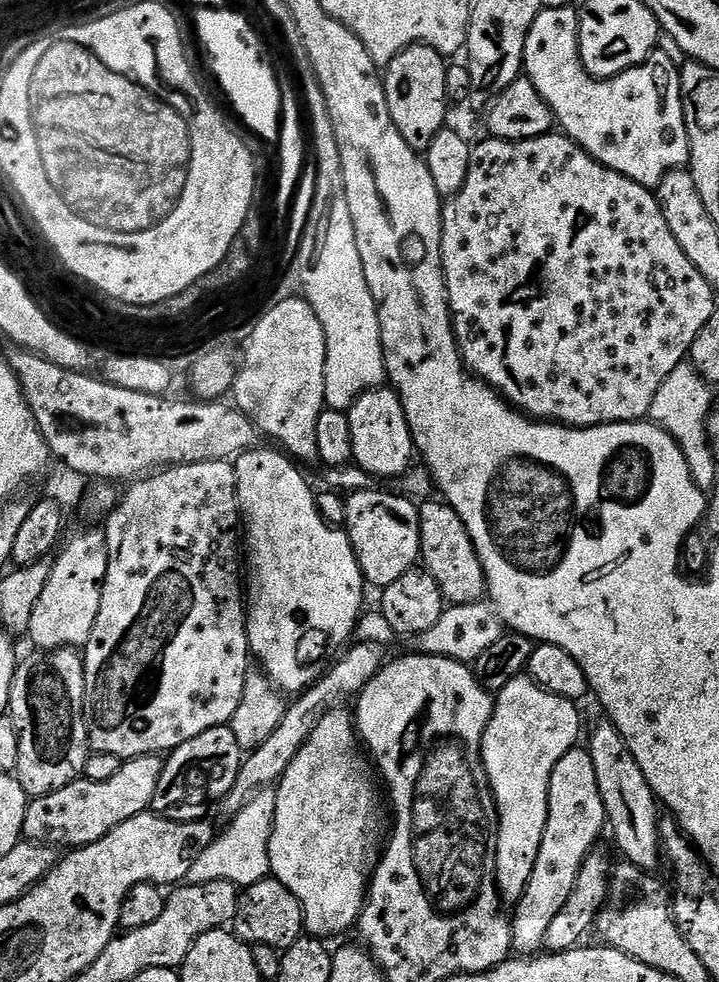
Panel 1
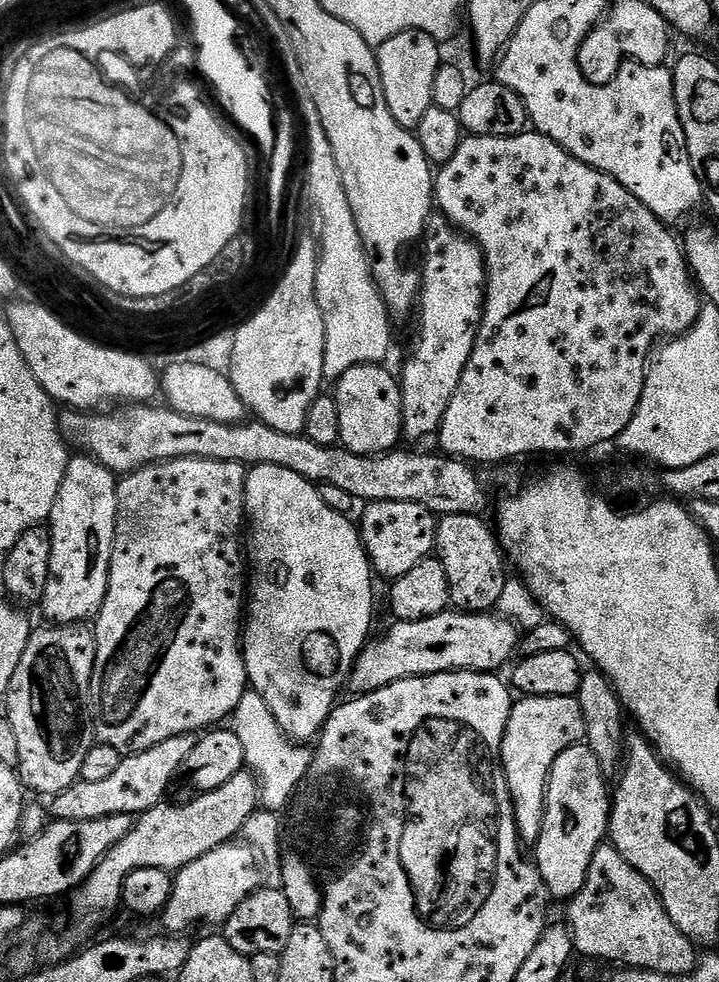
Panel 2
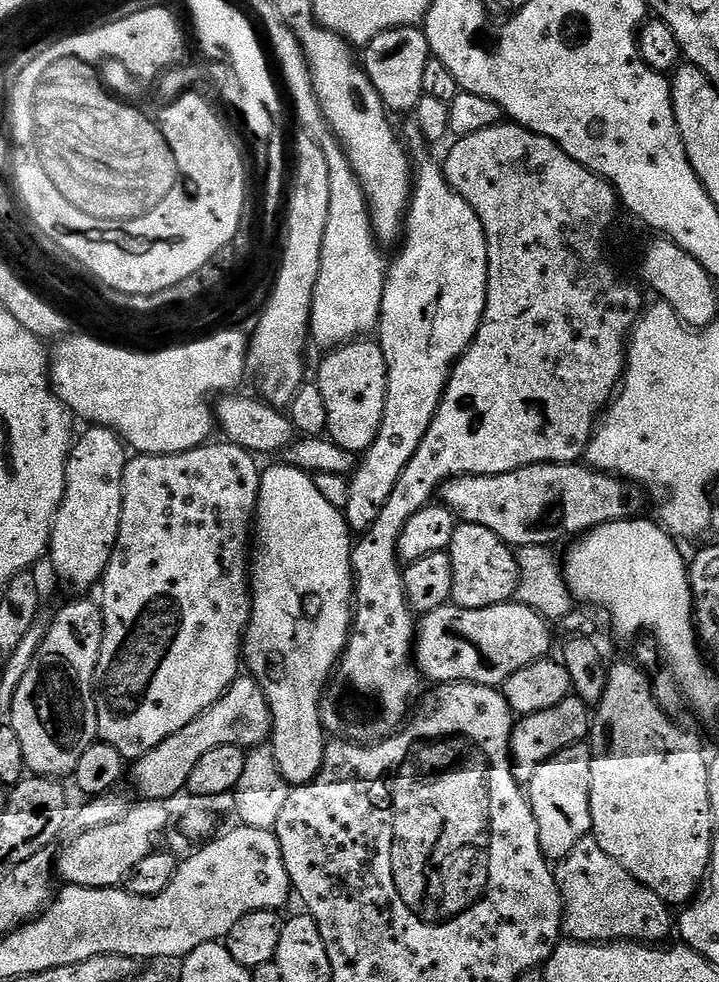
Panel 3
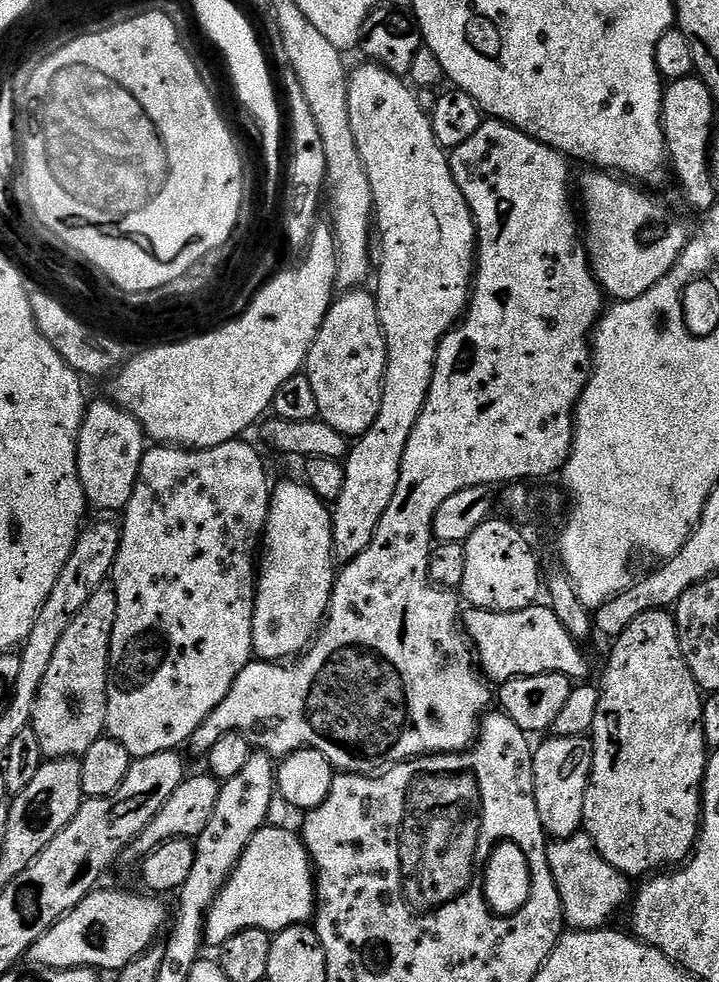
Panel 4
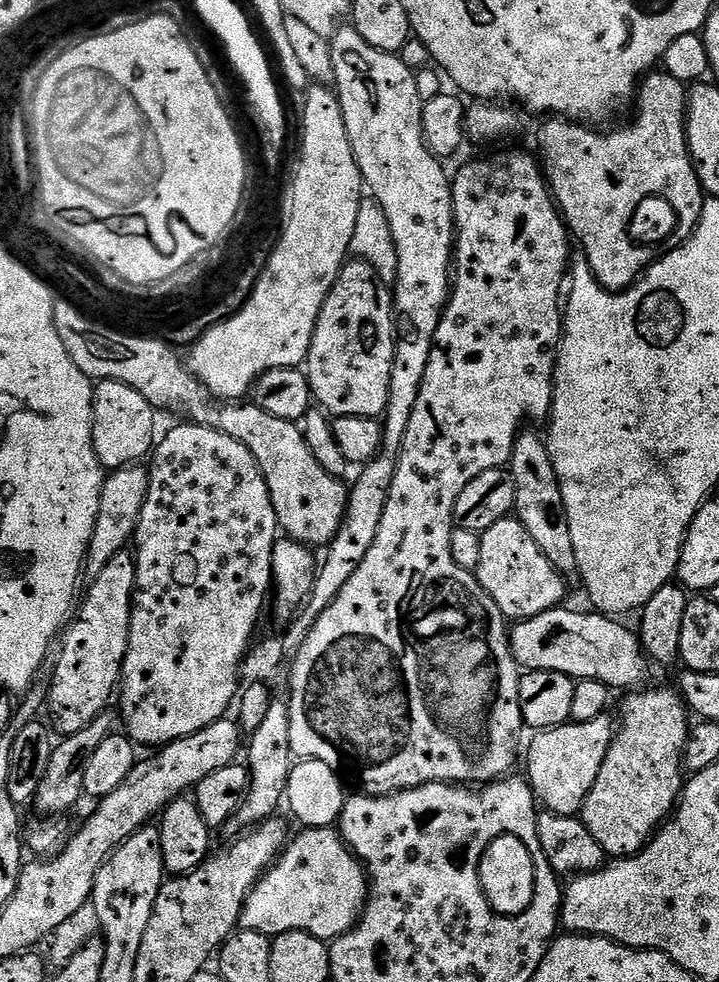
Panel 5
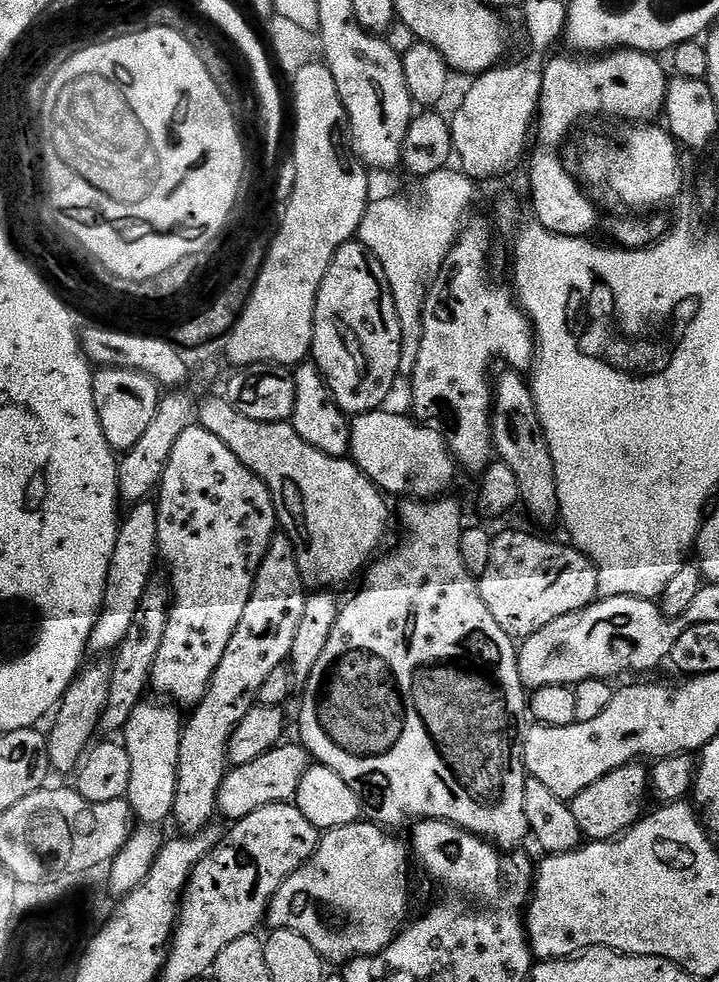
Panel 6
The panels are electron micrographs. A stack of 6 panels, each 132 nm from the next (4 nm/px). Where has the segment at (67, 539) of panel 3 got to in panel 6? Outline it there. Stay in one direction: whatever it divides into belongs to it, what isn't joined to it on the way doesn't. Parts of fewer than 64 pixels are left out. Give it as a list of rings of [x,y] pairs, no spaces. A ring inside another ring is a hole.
[[[104,366],[93,375],[94,406],[98,410],[98,422],[102,422],[102,434],[110,442],[113,452],[126,454],[142,438],[142,433],[154,422],[154,414],[160,405],[161,389],[146,372],[137,368]]]

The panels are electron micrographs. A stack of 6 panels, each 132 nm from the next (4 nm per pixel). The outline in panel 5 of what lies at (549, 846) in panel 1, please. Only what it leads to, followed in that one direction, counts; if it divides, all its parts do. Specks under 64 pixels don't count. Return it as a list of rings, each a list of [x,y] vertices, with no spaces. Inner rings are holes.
[[[605,714],[581,724],[569,722],[556,728],[537,731],[528,748],[526,779],[532,785],[541,809],[559,816],[576,816],[584,807],[584,800],[602,770],[602,762],[612,745],[614,720]]]

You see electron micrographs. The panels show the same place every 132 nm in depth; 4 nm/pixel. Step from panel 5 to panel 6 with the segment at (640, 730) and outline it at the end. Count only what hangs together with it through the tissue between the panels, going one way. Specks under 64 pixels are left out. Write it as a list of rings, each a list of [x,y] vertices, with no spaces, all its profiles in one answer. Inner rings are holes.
[[[633,762],[622,766],[598,778],[594,786],[586,786],[582,794],[578,794],[570,801],[580,831],[589,841],[613,841],[623,836],[633,824],[641,819],[645,811],[644,799],[650,796],[650,772],[642,765],[643,763]]]

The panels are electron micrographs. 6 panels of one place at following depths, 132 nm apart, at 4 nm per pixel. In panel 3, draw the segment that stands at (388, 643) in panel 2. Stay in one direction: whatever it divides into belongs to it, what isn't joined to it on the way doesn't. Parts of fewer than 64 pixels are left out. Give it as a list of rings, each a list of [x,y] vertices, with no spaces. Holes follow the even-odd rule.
[[[509,602],[489,608],[460,608],[446,603],[438,610],[423,613],[419,617],[414,641],[414,663],[425,681],[436,680],[441,684],[490,684],[503,685],[518,670],[545,659],[552,648],[552,632],[549,621],[539,616],[533,608],[519,602]]]

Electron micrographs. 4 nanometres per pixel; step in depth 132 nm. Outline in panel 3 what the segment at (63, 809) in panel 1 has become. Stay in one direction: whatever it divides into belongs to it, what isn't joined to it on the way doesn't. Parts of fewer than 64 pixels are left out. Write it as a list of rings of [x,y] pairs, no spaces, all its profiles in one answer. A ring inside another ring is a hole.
[[[241,674],[231,688],[221,696],[220,701],[211,704],[194,722],[182,726],[178,734],[166,738],[154,750],[141,756],[130,768],[130,780],[136,783],[139,795],[145,800],[170,800],[179,797],[188,786],[190,773],[210,750],[218,746],[238,746],[251,750],[263,745],[272,734],[272,712],[268,709],[268,699],[260,688],[259,682],[251,675]]]

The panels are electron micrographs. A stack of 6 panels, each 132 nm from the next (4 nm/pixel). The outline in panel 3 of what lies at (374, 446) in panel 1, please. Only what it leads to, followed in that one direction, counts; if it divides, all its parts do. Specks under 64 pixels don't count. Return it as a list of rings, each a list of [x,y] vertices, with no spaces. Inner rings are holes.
[[[361,338],[333,348],[325,356],[314,382],[322,390],[322,398],[326,398],[327,439],[342,446],[342,450],[363,454],[378,438],[386,410],[388,367],[384,351],[375,339]]]

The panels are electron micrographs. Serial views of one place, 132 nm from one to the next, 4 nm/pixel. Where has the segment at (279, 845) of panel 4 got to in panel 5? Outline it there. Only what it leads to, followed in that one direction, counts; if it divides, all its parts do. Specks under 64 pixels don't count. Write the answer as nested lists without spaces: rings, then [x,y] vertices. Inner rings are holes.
[[[335,827],[304,828],[297,836],[295,833],[294,838],[289,839],[284,851],[276,857],[275,864],[250,890],[240,912],[239,927],[261,932],[269,938],[281,936],[284,932],[309,932],[314,938],[325,942],[337,940],[360,919],[364,903],[368,900],[369,882],[363,864],[349,851]]]

